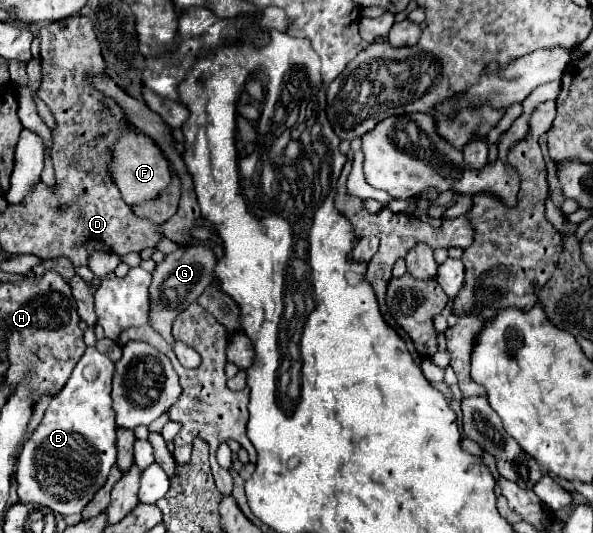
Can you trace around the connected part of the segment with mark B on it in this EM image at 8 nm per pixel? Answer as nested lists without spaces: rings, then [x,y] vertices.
[[[87,348],[63,390],[51,400],[41,424],[25,442],[17,462],[17,496],[23,504],[77,514],[103,488],[115,464],[115,412],[111,408],[111,376],[115,364],[97,348]]]

